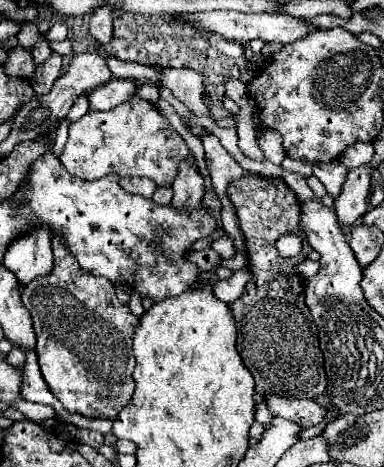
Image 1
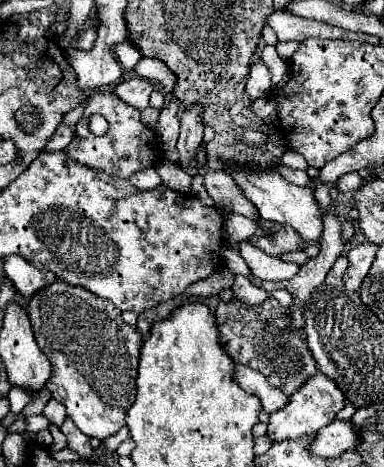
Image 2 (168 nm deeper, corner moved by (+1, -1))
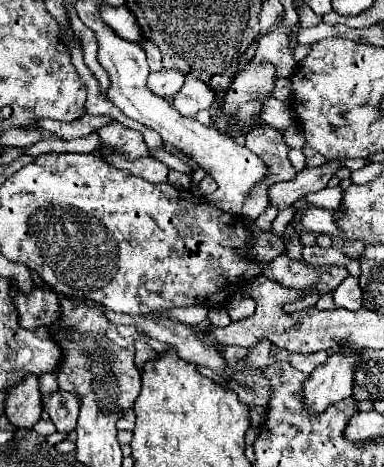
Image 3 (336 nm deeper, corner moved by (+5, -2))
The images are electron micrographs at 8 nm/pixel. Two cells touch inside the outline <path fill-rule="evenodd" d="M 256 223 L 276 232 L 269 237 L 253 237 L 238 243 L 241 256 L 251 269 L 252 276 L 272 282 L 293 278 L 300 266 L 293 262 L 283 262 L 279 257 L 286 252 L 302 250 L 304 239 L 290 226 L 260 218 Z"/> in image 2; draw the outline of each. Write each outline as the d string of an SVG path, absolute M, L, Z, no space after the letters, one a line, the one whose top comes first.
M260 218L256 223L263 228L271 228L276 231L269 237L253 237L251 240L248 240L253 246L260 248L269 256L280 257L286 252L302 250L304 239L301 239L301 236L290 226L276 224Z
M249 241L238 243L241 256L251 269L252 276L261 280L280 281L293 278L299 267L293 262L283 262L281 258L269 256L260 248L257 248Z

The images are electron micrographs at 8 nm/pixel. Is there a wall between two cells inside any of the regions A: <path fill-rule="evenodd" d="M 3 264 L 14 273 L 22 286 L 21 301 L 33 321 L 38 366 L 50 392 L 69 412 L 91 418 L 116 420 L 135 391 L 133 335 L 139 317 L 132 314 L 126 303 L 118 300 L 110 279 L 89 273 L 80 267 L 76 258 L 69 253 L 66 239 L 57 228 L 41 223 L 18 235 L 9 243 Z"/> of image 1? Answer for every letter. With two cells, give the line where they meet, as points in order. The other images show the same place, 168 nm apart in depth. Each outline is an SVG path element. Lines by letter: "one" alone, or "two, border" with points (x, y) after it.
A: two, border (51, 228), (51, 269), (46, 274), (36, 276), (22, 287)

